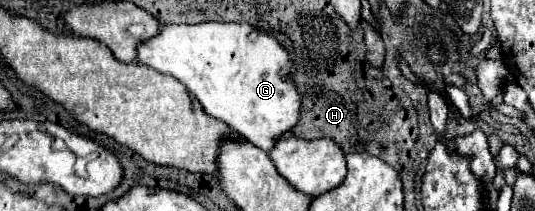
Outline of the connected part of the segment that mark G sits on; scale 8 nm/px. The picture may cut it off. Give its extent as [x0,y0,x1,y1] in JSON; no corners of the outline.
[136,23,300,151]

